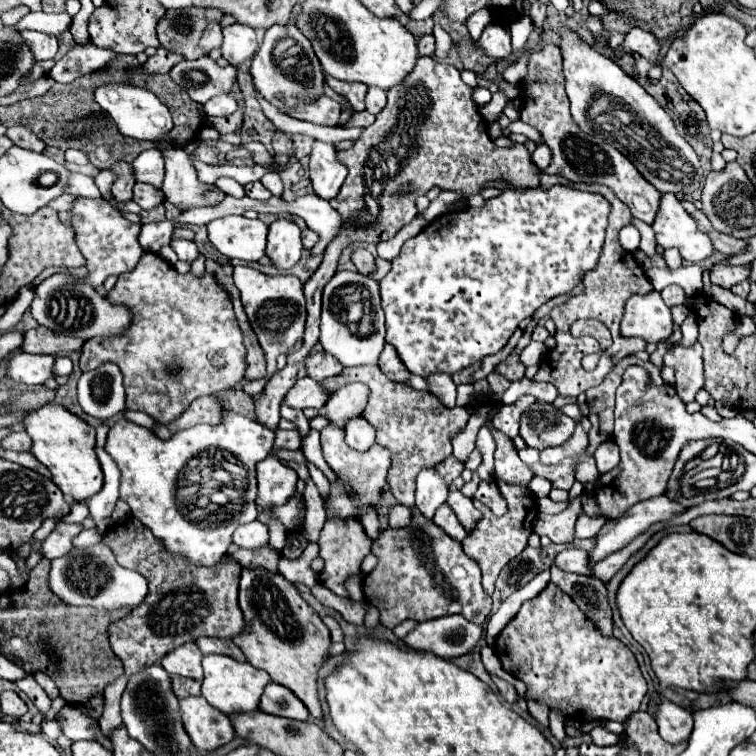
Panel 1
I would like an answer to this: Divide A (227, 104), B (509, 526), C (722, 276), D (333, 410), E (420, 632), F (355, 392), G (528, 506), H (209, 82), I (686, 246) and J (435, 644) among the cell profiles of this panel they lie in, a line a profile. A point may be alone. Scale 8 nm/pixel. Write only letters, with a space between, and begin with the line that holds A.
A
B G
C
D F
E J
H
I

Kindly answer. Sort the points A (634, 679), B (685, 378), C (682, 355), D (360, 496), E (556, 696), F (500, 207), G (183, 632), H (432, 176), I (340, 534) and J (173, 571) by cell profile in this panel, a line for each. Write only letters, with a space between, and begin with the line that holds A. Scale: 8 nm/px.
A E
B C
D
F
G J
H
I

